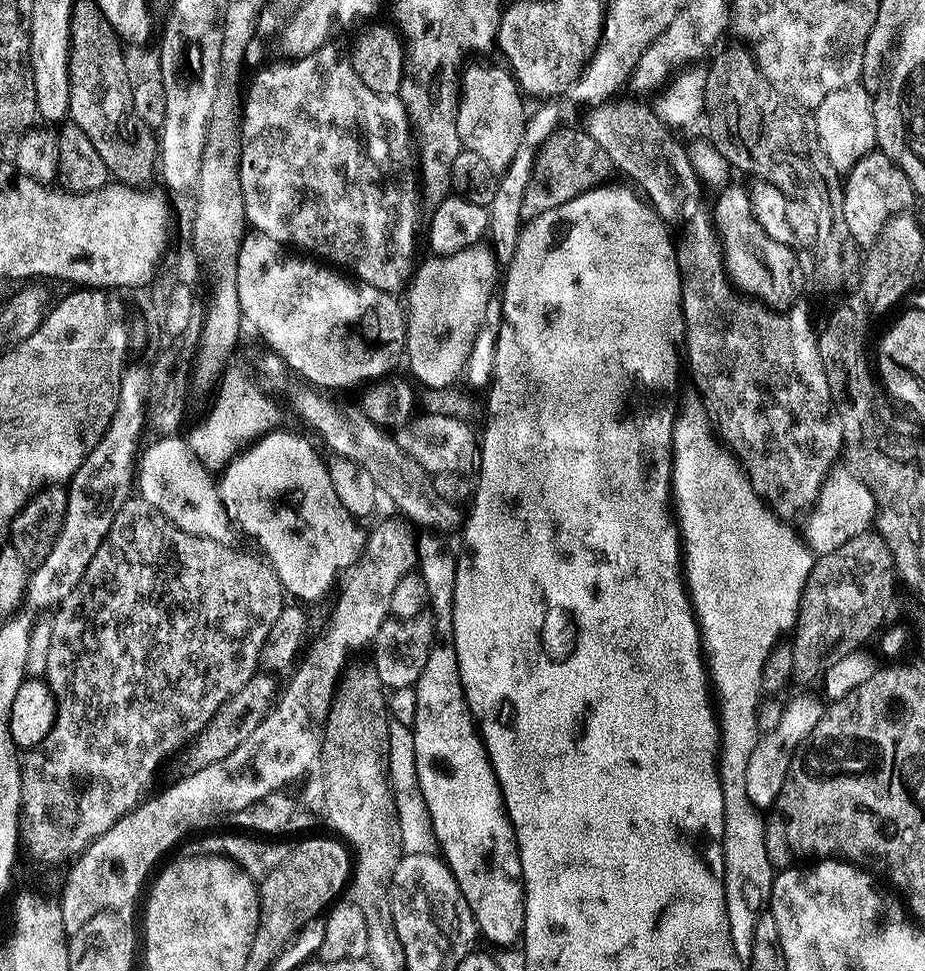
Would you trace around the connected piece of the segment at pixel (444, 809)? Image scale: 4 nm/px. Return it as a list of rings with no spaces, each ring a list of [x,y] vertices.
[[[440,647],[435,654],[428,657],[428,664],[422,666],[422,674],[418,678],[418,682],[414,686],[416,692],[416,713],[410,719],[410,727],[412,729],[412,737],[414,738],[414,758],[418,766],[418,782],[420,783],[420,793],[422,798],[426,798],[426,806],[430,810],[430,822],[432,829],[436,835],[436,846],[439,855],[442,857],[449,870],[454,874],[454,878],[458,882],[458,890],[462,890],[462,894],[466,898],[466,902],[470,906],[470,910],[476,919],[476,926],[481,937],[484,936],[492,944],[508,944],[504,946],[512,946],[512,944],[521,939],[524,931],[524,875],[522,874],[522,866],[520,865],[520,851],[516,845],[516,835],[512,829],[512,823],[508,817],[508,811],[504,809],[504,795],[500,793],[500,783],[492,769],[492,763],[488,758],[488,752],[484,749],[484,741],[481,740],[478,731],[477,721],[472,718],[472,711],[468,709],[468,703],[464,697],[462,690],[462,680],[458,674],[458,658],[453,653],[451,647]]]

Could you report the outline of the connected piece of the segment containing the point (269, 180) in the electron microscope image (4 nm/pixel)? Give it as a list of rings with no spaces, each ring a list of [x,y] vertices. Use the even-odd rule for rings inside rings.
[[[332,47],[316,48],[304,56],[281,59],[281,64],[272,64],[269,68],[261,67],[259,69],[261,72],[253,78],[252,85],[249,88],[247,85],[246,95],[242,100],[242,119],[239,124],[240,184],[245,202],[245,218],[255,231],[274,238],[279,244],[303,250],[351,274],[361,284],[369,284],[383,292],[396,294],[399,293],[400,287],[401,291],[409,283],[410,273],[414,268],[412,247],[416,244],[416,231],[419,228],[421,231],[422,228],[422,220],[420,224],[422,189],[418,175],[418,153],[414,143],[413,124],[408,120],[406,106],[400,101],[399,95],[383,96],[370,90],[370,87],[358,78],[349,57]]]

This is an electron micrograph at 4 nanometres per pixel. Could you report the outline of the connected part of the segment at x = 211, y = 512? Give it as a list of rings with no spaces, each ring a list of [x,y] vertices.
[[[164,434],[146,448],[138,456],[139,499],[150,502],[154,510],[161,512],[186,534],[231,541],[234,524],[230,519],[229,509],[220,500],[217,481],[205,464],[192,455],[187,439],[180,434]]]

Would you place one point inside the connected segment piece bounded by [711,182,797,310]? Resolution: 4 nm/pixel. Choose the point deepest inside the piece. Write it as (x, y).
(766, 269)

